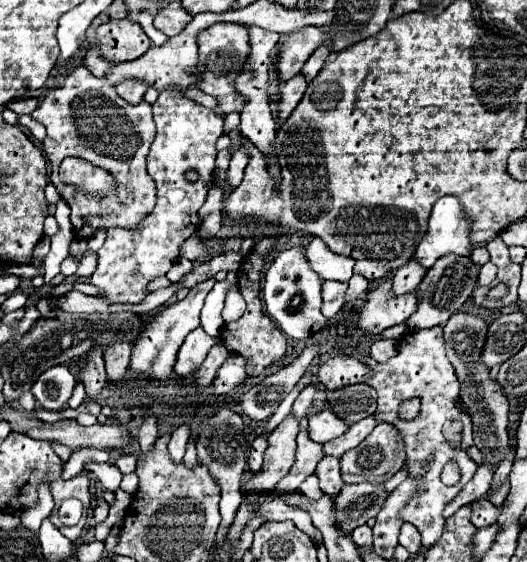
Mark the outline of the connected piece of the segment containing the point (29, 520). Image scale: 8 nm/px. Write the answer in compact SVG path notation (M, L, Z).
M43 482L41 488L39 488L39 502L35 508L29 508L27 512L21 512L21 522L23 526L33 534L37 536L39 534L39 526L41 522L51 514L51 508L53 508L53 498L51 498L51 492L47 488L47 484Z

